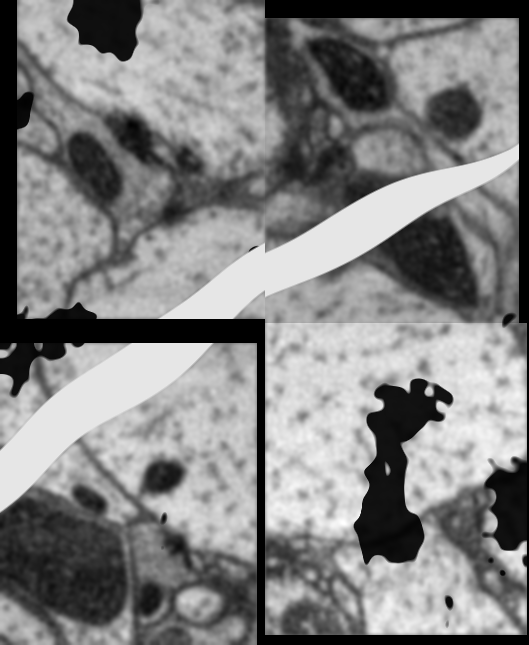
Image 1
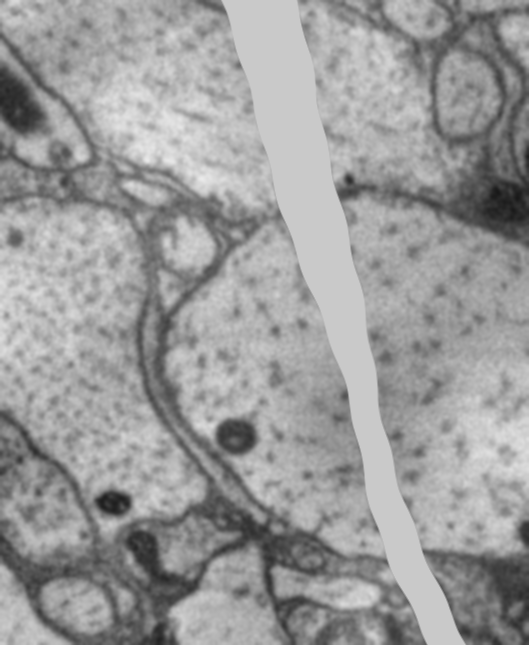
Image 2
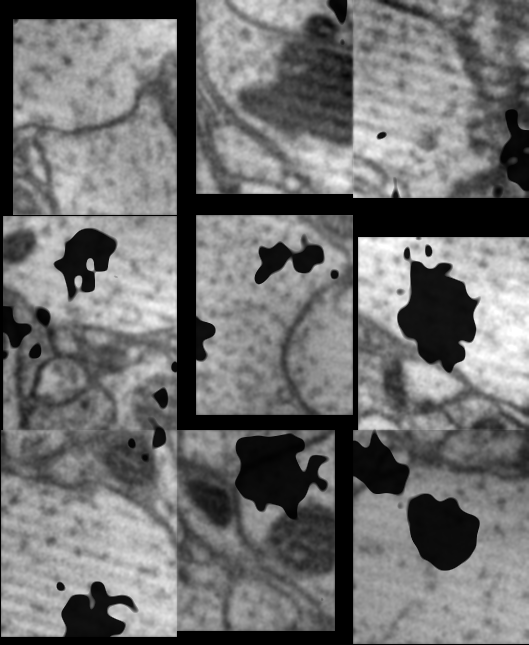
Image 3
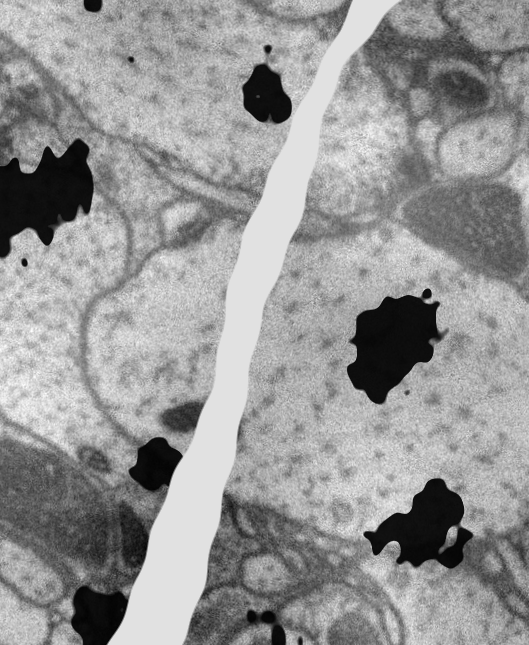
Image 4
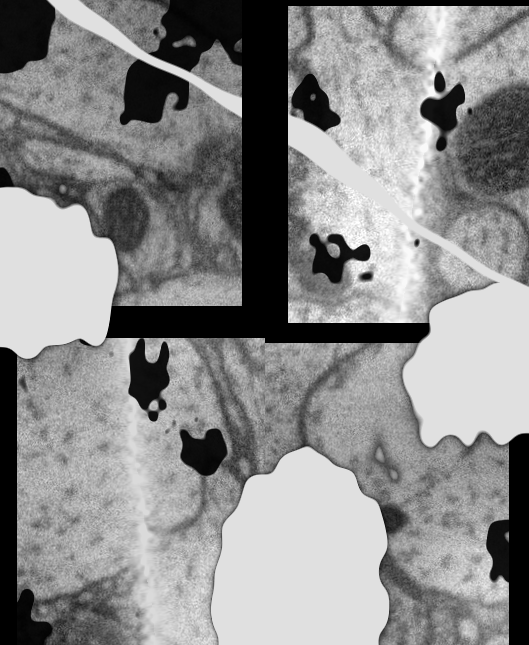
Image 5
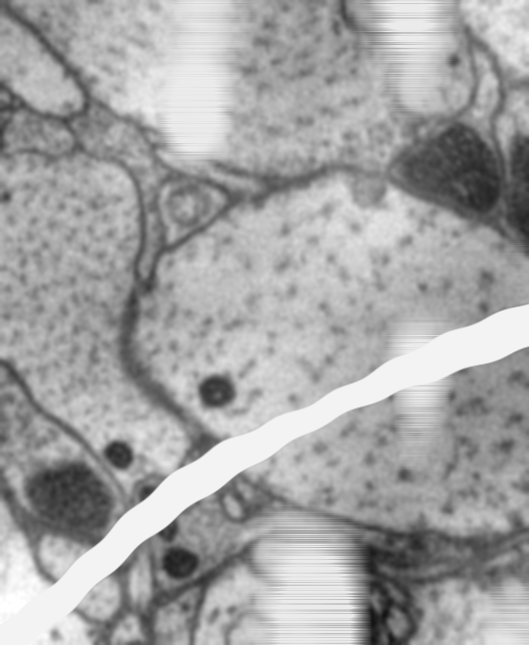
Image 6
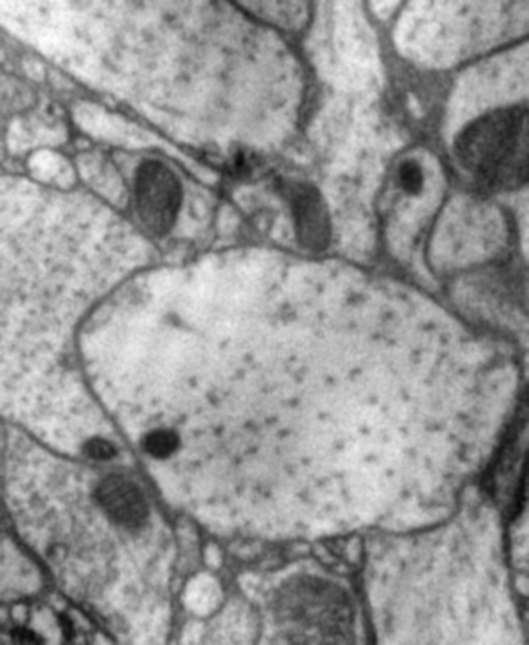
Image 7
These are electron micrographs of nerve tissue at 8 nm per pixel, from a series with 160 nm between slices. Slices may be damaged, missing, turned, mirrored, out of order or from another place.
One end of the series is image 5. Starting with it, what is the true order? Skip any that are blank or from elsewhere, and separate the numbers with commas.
5, 7, 3, 1, 4, 6, 2

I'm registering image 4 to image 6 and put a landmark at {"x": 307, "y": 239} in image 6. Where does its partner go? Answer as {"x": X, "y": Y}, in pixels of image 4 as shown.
{"x": 336, "y": 275}

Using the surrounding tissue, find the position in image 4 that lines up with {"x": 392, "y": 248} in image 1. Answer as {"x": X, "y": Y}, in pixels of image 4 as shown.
{"x": 444, "y": 228}

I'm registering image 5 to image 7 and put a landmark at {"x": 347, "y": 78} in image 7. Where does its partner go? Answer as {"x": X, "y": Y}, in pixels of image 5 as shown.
{"x": 360, "y": 83}

